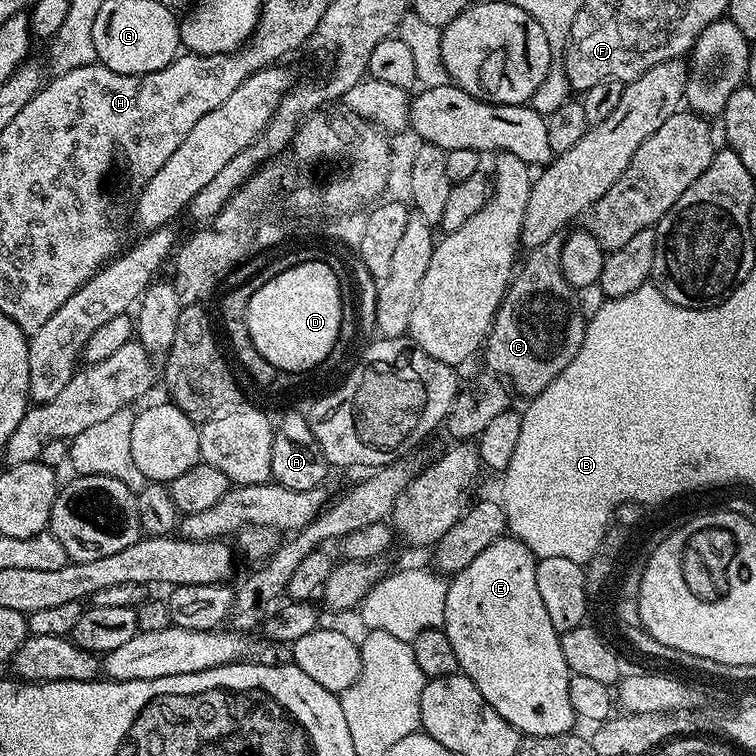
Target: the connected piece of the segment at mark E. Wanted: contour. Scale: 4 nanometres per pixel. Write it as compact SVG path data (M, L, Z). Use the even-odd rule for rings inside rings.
M508 534L501 536L490 546L486 546L486 550L482 550L482 554L478 554L478 558L474 558L474 562L470 562L470 566L466 566L466 570L455 573L448 580L446 610L442 627L446 638L450 638L450 646L454 646L454 654L460 663L460 672L471 678L474 686L478 686L482 698L486 698L486 702L490 702L490 706L494 706L494 710L498 710L498 714L502 714L502 718L506 718L506 722L510 722L510 726L517 728L525 737L562 736L575 729L572 727L578 724L578 717L570 706L570 682L568 681L570 673L566 666L566 658L562 658L561 633L557 632L554 622L550 622L550 618L546 615L546 606L542 606L542 597L538 595L537 559L538 557L521 540Z

